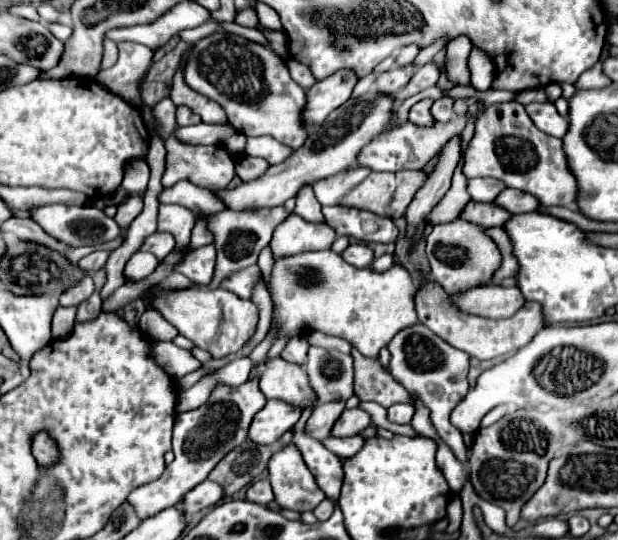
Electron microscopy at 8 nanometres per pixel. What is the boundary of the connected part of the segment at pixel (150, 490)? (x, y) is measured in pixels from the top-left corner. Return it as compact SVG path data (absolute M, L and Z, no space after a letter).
M259 378L247 380L241 386L217 384L219 388L211 390L211 396L205 402L205 406L199 406L189 412L181 412L177 416L175 426L173 426L175 460L165 466L165 472L157 480L143 484L141 488L133 488L133 492L129 494L129 502L135 506L139 518L145 520L177 504L191 488L195 488L199 482L203 482L209 476L209 472L217 466L217 462L227 452L237 448L247 438L247 430L249 430L253 416L267 402L263 392L259 390L257 380Z

